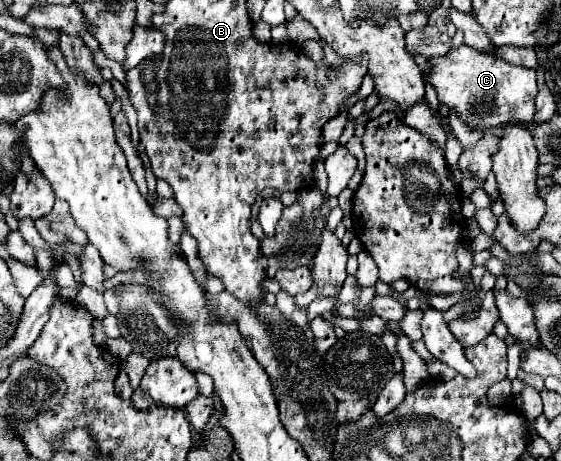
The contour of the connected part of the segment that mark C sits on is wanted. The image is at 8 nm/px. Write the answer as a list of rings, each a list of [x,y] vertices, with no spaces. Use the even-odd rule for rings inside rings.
[[[469,45],[451,49],[445,57],[431,57],[429,61],[435,65],[435,69],[427,77],[433,83],[439,101],[447,107],[455,107],[469,127],[485,129],[515,119],[521,123],[529,123],[533,119],[537,95],[535,69],[513,65],[501,57],[479,53]]]

